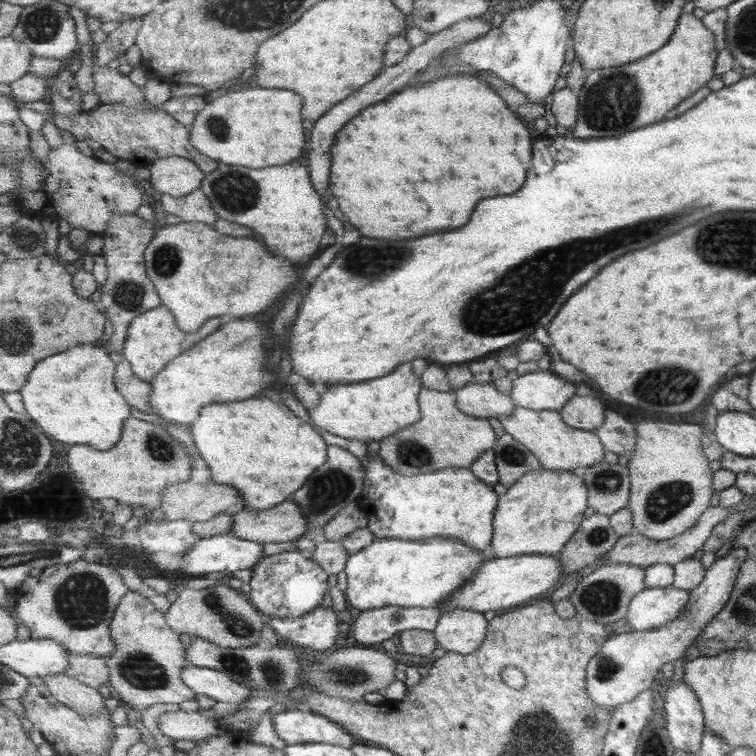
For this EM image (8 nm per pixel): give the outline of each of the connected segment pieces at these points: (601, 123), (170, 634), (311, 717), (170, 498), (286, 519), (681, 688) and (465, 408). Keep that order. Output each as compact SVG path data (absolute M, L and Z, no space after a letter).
M681 13L665 46L645 60L587 72L578 93L578 121L570 135L603 139L659 122L665 112L713 78L716 55L713 33L691 13Z
M130 590L121 599L120 606L117 607L116 615L112 620L110 632L117 648L104 657L110 669L111 689L118 700L131 705L142 717L144 711L155 704L181 704L185 700L197 698L197 693L189 688L181 678L181 672L183 668L186 668L189 660L187 648L180 634L169 626L166 613L159 610L142 592Z
M284 710L272 715L276 734L287 744L329 743L352 748L358 740L348 730L341 728L336 721L320 713L301 710Z
M177 422L170 423L172 423L172 426L168 428L169 434L173 438L177 438L187 448L187 452L193 456L193 476L187 482L172 484L164 488L161 509L164 511L165 518L170 521L188 519L191 523L204 522L215 518L218 514L227 512L233 504L239 504L241 502L241 494L237 492L237 488L213 482L211 470L209 470L207 462L201 458L201 454L197 452L195 442L193 442L193 438L189 434L187 425Z
M287 500L276 507L268 509L250 509L244 507L233 515L233 530L230 534L243 540L252 540L265 544L265 542L291 542L297 538L305 536L309 532L309 521L304 512L294 500Z
M679 677L665 690L665 730L674 750L696 755L704 729L702 712L694 692Z
M472 382L455 394L462 412L483 419L509 417L517 406L511 396L499 392L491 382Z

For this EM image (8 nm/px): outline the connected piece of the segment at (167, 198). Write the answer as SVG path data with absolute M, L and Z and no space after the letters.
M202 189L179 198L162 193L161 204L168 213L178 216L185 222L203 222L212 225L219 218Z

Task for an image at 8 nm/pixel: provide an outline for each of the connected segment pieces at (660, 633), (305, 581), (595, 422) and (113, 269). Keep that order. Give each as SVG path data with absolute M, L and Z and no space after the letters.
M730 550L718 559L715 558L713 563L705 570L701 582L689 591L688 599L682 608L682 613L674 621L665 623L656 629L643 629L642 631L629 630L620 634L609 634L608 638L600 646L600 650L592 656L588 663L586 671L586 693L588 697L597 706L611 712L613 707L631 702L637 695L647 690L655 679L656 674L660 672L663 664L670 662L675 665L675 662L683 662L693 653L693 643L700 633L700 628L703 628L710 622L728 599L736 579L736 574L738 573L740 562L731 555Z
M299 550L283 551L261 559L254 566L249 599L266 617L299 618L323 604L331 587L330 575L317 561L305 558Z
M575 396L560 411L561 417L566 424L573 428L585 429L593 431L601 426L603 420L603 404L595 398L587 398L587 396Z
M116 212L108 231L103 233L105 248L104 258L108 269L106 283L100 287L97 302L107 314L114 332L103 343L107 350L121 354L128 339L130 324L140 314L145 314L163 304L156 285L146 271L146 254L156 230L151 221L145 221L136 214Z

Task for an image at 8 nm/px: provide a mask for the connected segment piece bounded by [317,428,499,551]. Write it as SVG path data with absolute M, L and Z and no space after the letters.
M317 428L317 432L325 437L328 445L339 446L349 450L366 466L364 489L359 498L360 507L368 514L368 528L377 538L395 538L401 540L425 540L425 538L455 538L475 550L488 551L494 537L494 519L499 496L492 485L485 484L480 477L475 476L470 468L443 468L421 476L401 476L391 466L387 466L381 455L369 456L369 444L362 440L351 440L337 436L332 432Z

